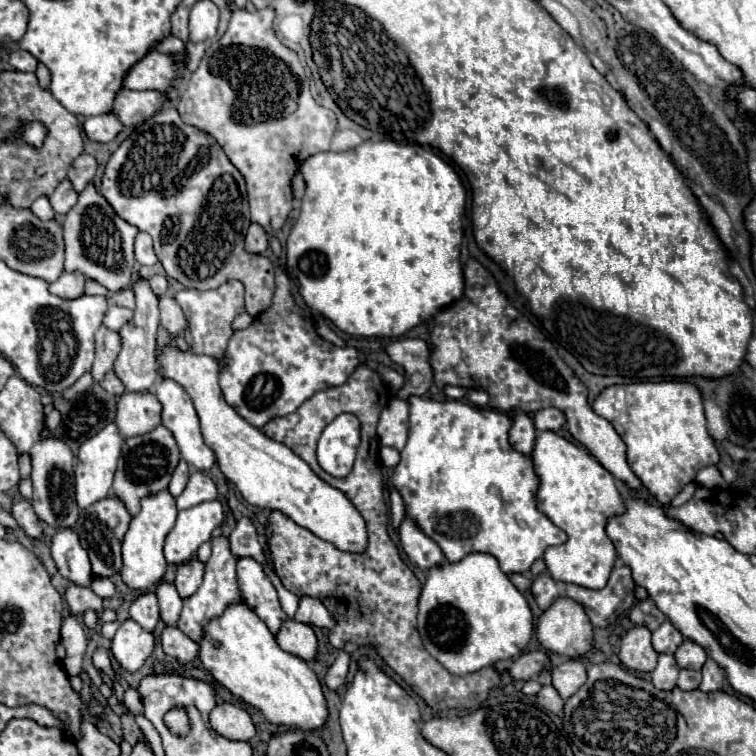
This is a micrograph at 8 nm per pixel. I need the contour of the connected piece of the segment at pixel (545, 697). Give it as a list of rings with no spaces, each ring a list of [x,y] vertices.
[[[543,686],[541,690],[539,690],[539,694],[537,694],[537,702],[545,708],[545,710],[549,710],[549,712],[553,712],[553,714],[557,714],[557,716],[561,716],[563,714],[563,698],[557,694],[557,690],[553,688],[553,686]]]

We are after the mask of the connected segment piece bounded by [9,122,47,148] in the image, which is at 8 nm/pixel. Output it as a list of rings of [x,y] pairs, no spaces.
[[[23,122],[23,134],[21,136],[13,136],[9,140],[21,140],[33,148],[41,148],[45,138],[47,138],[47,128],[41,122]]]

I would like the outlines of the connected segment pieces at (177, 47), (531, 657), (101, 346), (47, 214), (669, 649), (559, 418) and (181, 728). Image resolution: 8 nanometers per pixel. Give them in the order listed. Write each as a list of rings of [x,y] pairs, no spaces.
[[[167,36],[167,38],[163,38],[155,46],[155,50],[159,50],[159,52],[183,52],[185,50],[185,44],[179,38],[175,38],[175,36]]]
[[[525,652],[521,654],[509,668],[509,676],[513,680],[533,680],[541,668],[545,666],[547,662],[547,656],[543,652]]]
[[[101,326],[95,340],[97,340],[97,352],[95,352],[95,362],[93,362],[91,374],[93,374],[95,382],[101,382],[103,376],[109,370],[113,370],[113,362],[121,350],[121,338],[117,332]]]
[[[45,196],[39,198],[39,200],[35,200],[35,204],[31,206],[31,212],[39,220],[53,220],[55,218],[55,212],[53,212],[53,208],[51,208],[51,204],[49,204],[49,200]]]
[[[665,620],[655,632],[653,632],[653,648],[655,648],[655,652],[665,652],[665,654],[673,654],[677,648],[679,648],[679,644],[683,642],[683,636],[681,636],[681,632],[669,622],[669,620]]]
[[[541,408],[533,416],[533,424],[537,430],[553,430],[557,432],[565,424],[565,414],[557,408]]]
[[[173,708],[171,712],[167,712],[165,720],[167,720],[167,726],[171,728],[171,732],[175,732],[179,736],[187,734],[187,714],[181,708]]]

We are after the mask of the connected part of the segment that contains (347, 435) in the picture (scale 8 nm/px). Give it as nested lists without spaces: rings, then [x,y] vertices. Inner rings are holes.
[[[355,414],[337,416],[321,434],[317,444],[319,466],[337,478],[343,478],[353,468],[361,442],[359,420]]]

